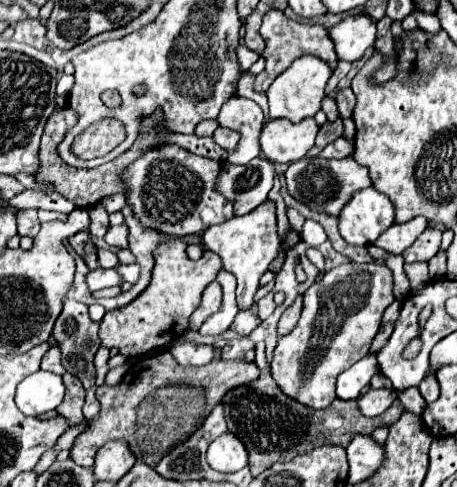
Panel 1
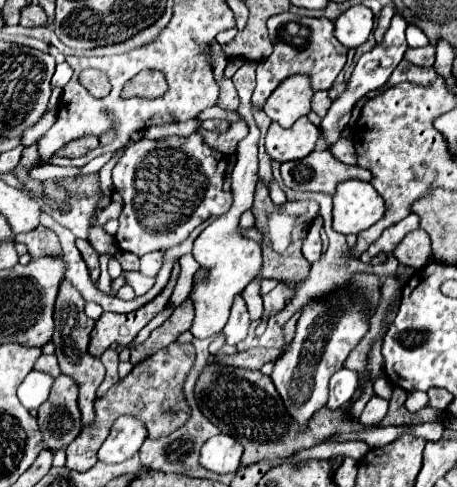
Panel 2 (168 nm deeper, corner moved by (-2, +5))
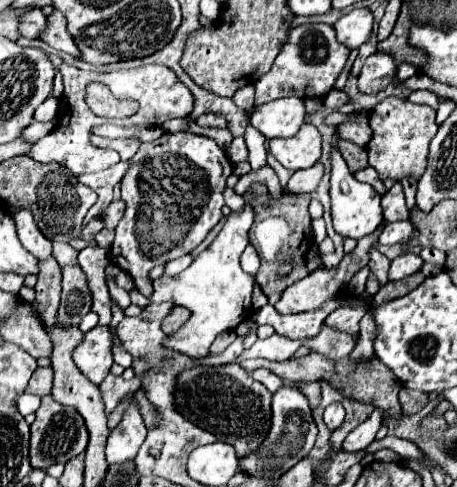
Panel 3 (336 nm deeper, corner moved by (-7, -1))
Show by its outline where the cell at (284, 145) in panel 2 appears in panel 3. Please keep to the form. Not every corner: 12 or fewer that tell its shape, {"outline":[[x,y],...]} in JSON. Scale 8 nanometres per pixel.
{"outline":[[317,127],[269,141],[269,153],[287,169],[307,169],[321,157]]}

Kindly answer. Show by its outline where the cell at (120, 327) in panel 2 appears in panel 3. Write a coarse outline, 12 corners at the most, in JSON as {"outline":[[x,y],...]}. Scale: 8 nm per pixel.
{"outline":[[97,325],[73,351],[99,385],[113,363],[113,329]]}

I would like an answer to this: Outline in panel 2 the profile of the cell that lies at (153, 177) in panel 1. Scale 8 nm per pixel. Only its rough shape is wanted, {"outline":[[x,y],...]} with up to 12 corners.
{"outline":[[202,135],[144,137],[112,169],[138,257],[230,207]]}

